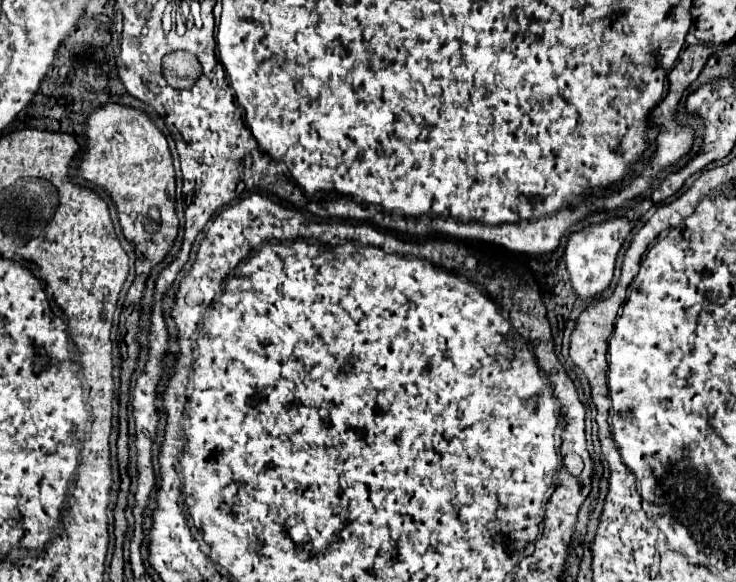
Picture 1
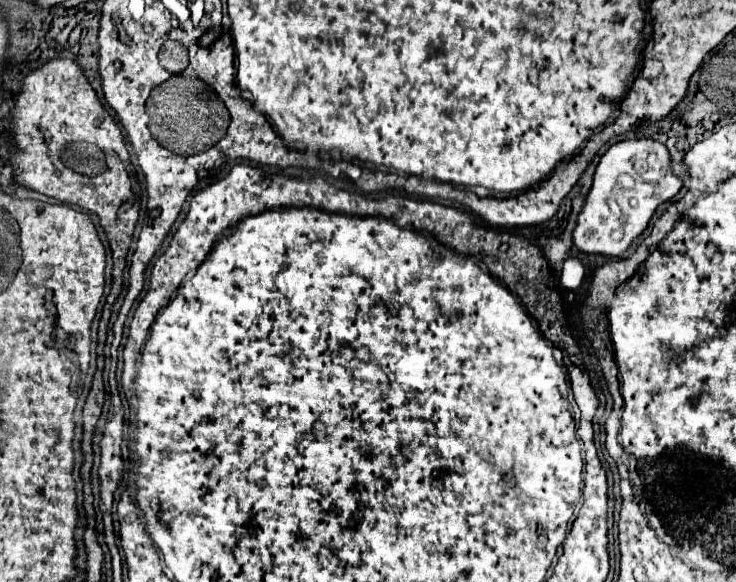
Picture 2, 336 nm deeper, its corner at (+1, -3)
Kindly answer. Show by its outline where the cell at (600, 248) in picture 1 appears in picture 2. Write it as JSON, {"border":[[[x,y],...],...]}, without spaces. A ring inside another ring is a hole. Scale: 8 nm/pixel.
{"border":[[[624,140],[600,158],[592,190],[578,216],[574,246],[586,254],[620,256],[644,232],[656,208],[676,196],[682,188],[678,176],[670,172],[670,154],[664,144],[644,140]]]}

